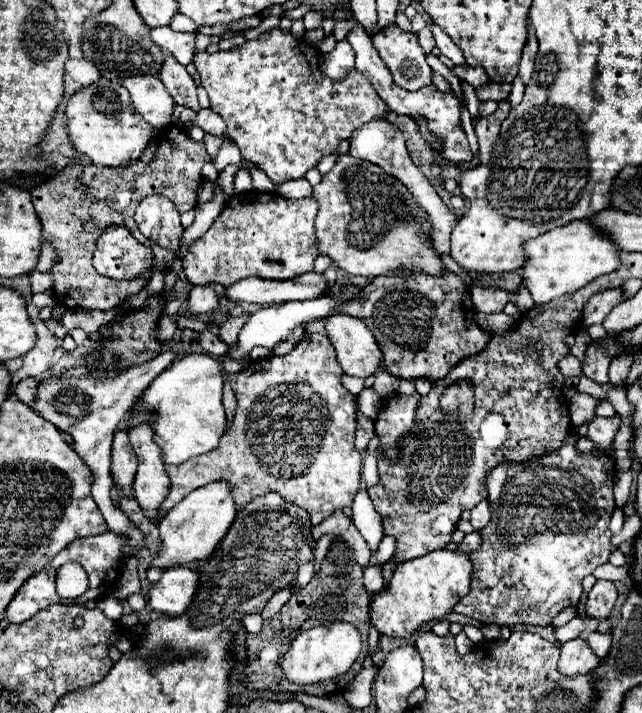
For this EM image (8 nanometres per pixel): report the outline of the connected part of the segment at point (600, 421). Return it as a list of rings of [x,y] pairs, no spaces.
[[[619,416],[615,418],[595,418],[589,426],[589,440],[595,442],[599,446],[599,452],[603,452],[603,448],[609,448],[613,438],[615,438],[615,432],[619,428]]]

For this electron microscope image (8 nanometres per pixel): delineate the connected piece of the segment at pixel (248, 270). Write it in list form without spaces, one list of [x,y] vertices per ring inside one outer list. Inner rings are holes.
[[[245,192],[243,196],[233,196],[225,210],[215,218],[211,228],[199,238],[189,252],[183,256],[183,272],[187,280],[197,284],[235,284],[235,280],[243,278],[267,278],[267,280],[291,280],[301,274],[313,270],[313,262],[319,256],[317,250],[317,236],[315,236],[315,216],[319,204],[315,198],[301,198],[301,200],[287,200],[279,194],[263,194],[263,192]]]

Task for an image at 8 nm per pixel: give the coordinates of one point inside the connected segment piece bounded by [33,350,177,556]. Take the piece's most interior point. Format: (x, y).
(102, 403)

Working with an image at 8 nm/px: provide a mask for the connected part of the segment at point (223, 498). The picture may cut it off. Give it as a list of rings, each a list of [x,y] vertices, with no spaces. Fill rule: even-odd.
[[[213,482],[203,488],[193,490],[187,498],[183,498],[179,504],[175,504],[167,516],[159,522],[161,530],[161,550],[157,558],[153,560],[153,566],[167,570],[171,566],[187,564],[187,562],[201,562],[213,556],[215,548],[219,548],[219,542],[227,534],[229,526],[235,520],[235,502],[231,496],[231,490],[223,482]]]

